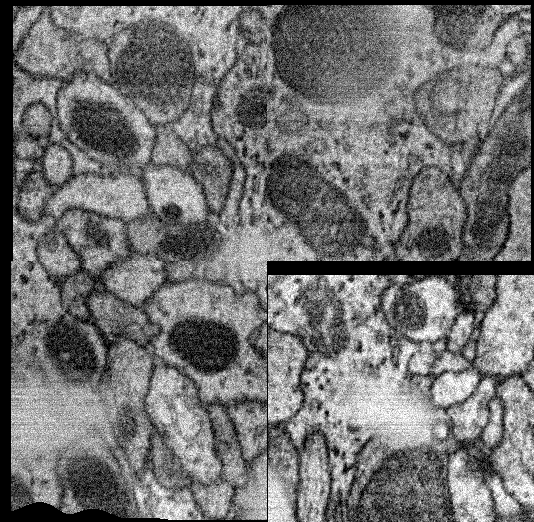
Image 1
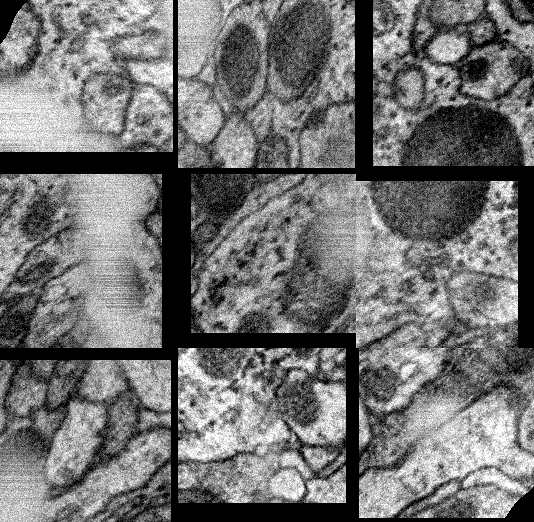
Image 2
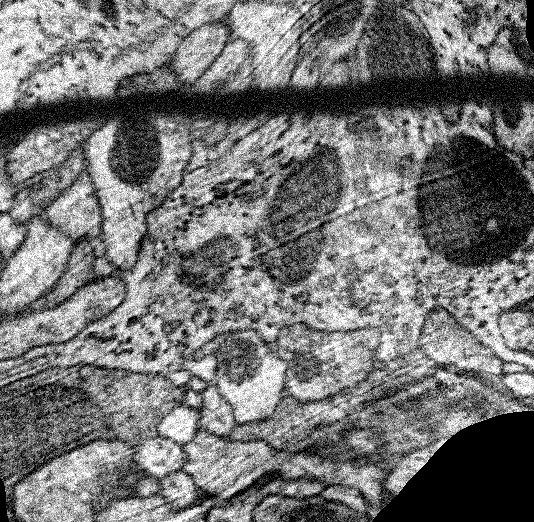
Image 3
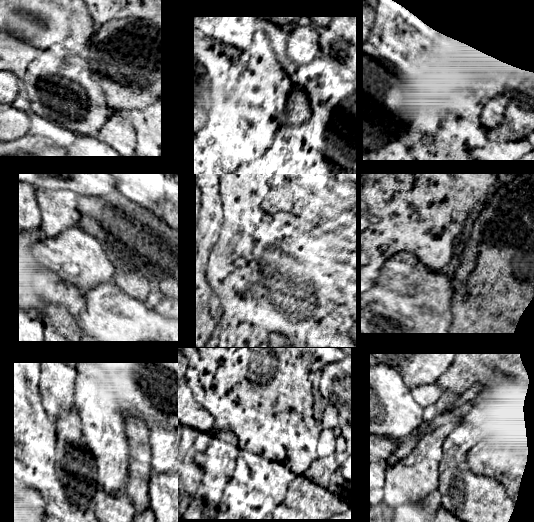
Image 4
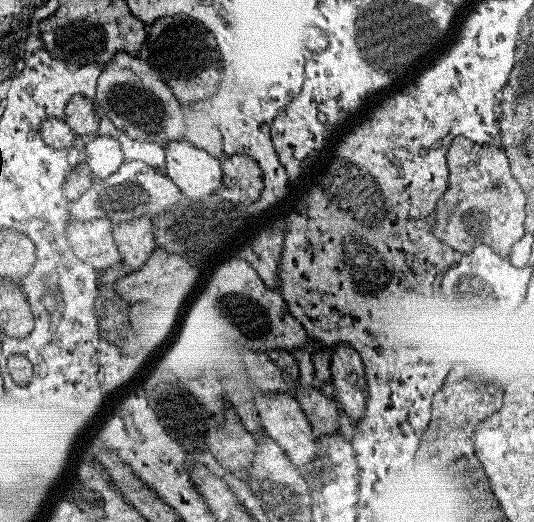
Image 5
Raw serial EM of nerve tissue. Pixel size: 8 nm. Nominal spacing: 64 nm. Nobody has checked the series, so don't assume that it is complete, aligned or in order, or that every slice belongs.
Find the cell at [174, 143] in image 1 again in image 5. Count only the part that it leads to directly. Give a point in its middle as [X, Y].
[201, 131]

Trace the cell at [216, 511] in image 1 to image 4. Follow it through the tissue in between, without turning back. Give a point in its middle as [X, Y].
[116, 514]

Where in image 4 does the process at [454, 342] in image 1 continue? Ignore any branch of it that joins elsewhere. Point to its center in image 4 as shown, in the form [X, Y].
[378, 450]

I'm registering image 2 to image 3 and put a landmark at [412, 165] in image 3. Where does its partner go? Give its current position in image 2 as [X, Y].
[368, 190]

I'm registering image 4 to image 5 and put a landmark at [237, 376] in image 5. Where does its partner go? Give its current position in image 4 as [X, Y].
[139, 436]

